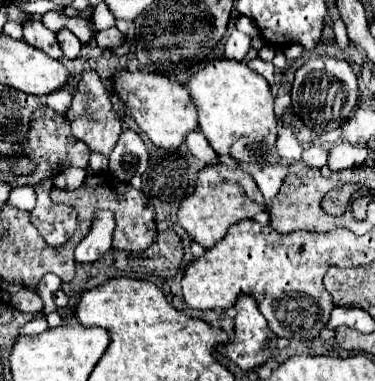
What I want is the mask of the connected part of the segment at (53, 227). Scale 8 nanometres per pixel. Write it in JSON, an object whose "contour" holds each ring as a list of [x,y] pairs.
{"contour":[[[45,178],[35,184],[37,206],[31,212],[31,222],[37,226],[37,230],[41,232],[49,246],[61,246],[73,236],[77,214],[67,204],[51,202],[49,198],[51,188],[53,188],[51,178]]]}

